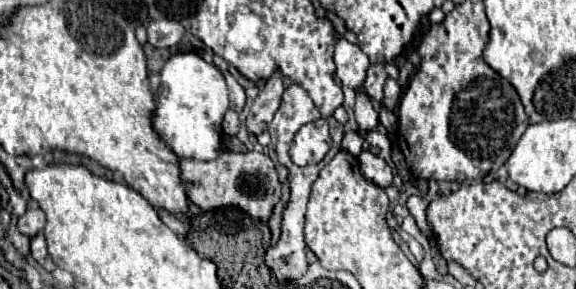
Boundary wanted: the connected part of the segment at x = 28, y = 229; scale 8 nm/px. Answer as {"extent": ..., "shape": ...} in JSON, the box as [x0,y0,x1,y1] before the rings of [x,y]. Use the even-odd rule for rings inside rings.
{"extent":[17,209,45,237],"shape":[[[27,209],[25,215],[21,215],[17,221],[17,229],[29,237],[35,237],[37,233],[41,233],[43,225],[45,225],[45,215],[41,209]]]}

